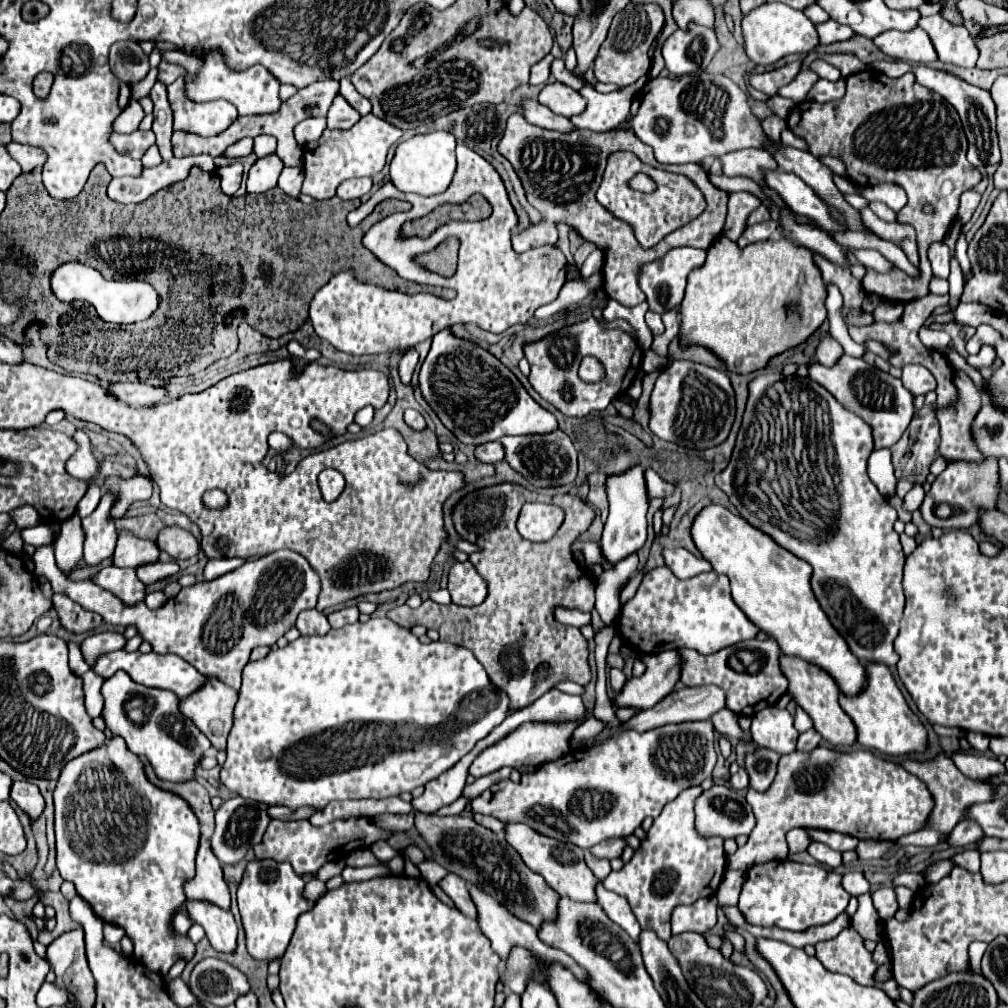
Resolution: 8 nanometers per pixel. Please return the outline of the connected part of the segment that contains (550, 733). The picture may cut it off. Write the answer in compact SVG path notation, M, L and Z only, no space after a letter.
M585 708L585 716L581 720L573 720L573 722L527 722L521 724L517 730L513 730L511 734L507 734L505 738L501 738L499 742L495 742L493 746L485 748L471 764L469 772L475 778L481 778L485 774L491 774L503 766L509 768L521 768L525 764L537 766L537 764L545 764L549 760L557 760L561 756L565 756L565 752L569 752L569 738L573 734L573 730L591 716L591 708Z

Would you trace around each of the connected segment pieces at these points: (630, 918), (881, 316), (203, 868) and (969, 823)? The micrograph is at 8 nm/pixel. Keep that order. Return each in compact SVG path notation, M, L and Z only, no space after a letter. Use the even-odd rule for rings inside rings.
M597 882L595 888L597 888L597 902L605 908L607 916L613 922L621 924L621 928L625 928L629 932L629 936L633 936L637 940L639 934L641 934L641 928L639 928L639 922L637 922L637 918L635 918L635 914L631 910L629 902L623 896L605 890L601 882Z
M879 302L877 308L873 310L873 318L881 322L893 322L899 320L903 312L903 304L893 304L893 302Z
M201 836L197 852L197 872L191 880L185 882L183 888L189 900L209 900L229 910L229 888L223 880L221 864L213 854L207 836Z
M963 820L961 824L957 824L951 834L949 834L949 844L951 846L969 846L977 840L981 840L985 834L981 830L981 826L975 820Z

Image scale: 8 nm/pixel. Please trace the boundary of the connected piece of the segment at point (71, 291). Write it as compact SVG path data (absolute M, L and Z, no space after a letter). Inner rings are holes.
M69 262L63 264L53 272L51 278L51 288L55 296L63 302L73 302L73 300L87 300L91 306L95 306L97 314L105 322L113 324L135 324L149 320L153 312L159 308L159 294L151 284L145 284L143 280L103 280L101 274L85 264Z

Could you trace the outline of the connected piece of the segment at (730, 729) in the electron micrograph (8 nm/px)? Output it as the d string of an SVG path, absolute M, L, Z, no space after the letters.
M719 710L711 716L711 722L715 724L715 730L725 736L725 738L731 738L731 740L745 740L745 738L751 738L749 732L743 732L737 724L737 714L729 712L729 710Z

